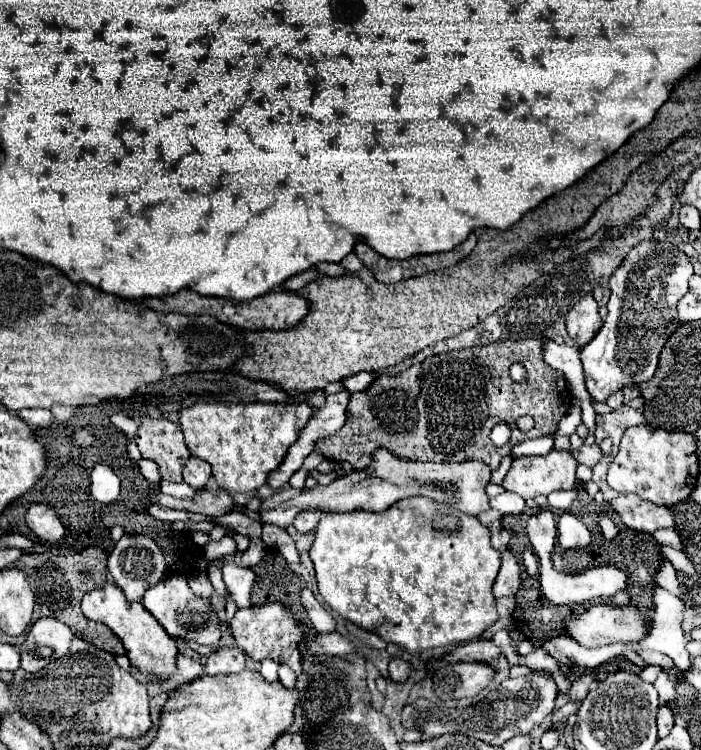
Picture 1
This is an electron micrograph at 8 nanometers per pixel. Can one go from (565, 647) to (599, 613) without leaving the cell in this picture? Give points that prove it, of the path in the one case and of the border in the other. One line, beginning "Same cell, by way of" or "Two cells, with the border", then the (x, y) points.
Two cells, with the border (567, 635), (568, 637), (571, 637), (576, 642), (578, 642), (578, 644), (588, 648), (598, 648), (611, 643), (632, 643), (633, 641), (636, 641)

